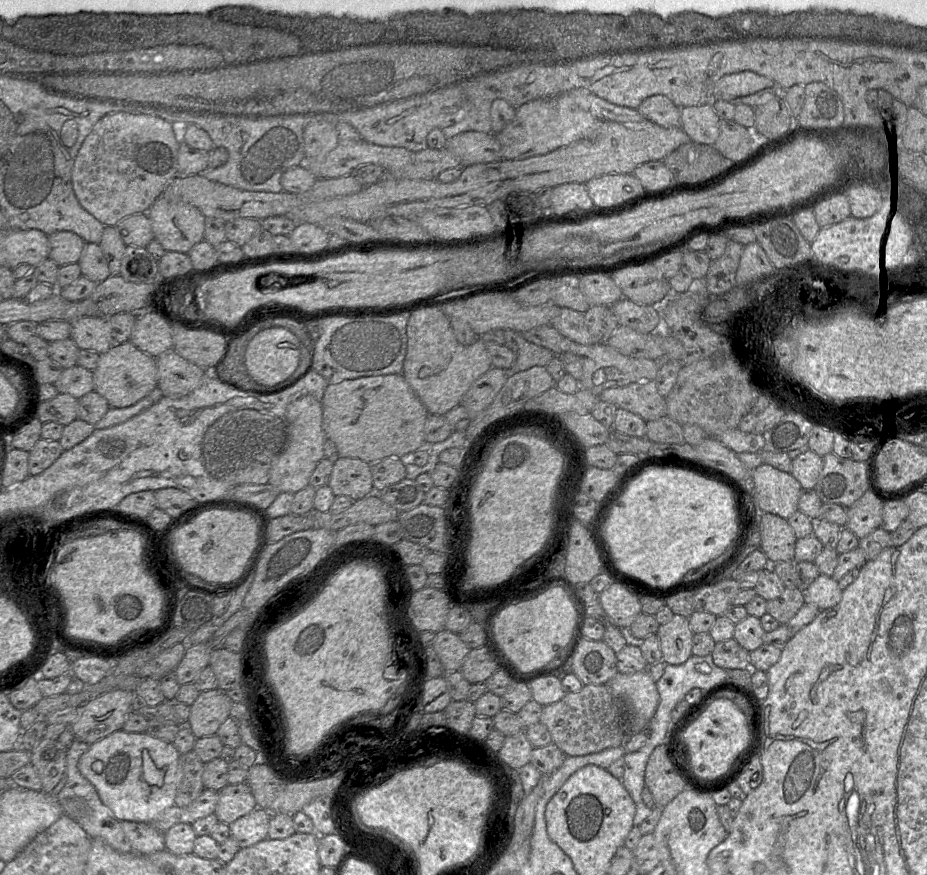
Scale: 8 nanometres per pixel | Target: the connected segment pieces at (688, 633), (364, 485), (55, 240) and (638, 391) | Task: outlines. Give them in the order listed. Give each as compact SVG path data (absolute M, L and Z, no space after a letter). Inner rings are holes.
M673 615L656 633L665 664L680 665L692 656L693 635L689 618Z
M336 457L328 486L335 496L359 500L374 492L372 464L358 458Z
M69 231L55 232L48 236L50 245L49 259L59 267L78 263L86 242L77 234Z
M654 380L607 388L598 396L599 400L610 402L618 408L637 414L645 421L656 420L667 415L665 397L658 392Z

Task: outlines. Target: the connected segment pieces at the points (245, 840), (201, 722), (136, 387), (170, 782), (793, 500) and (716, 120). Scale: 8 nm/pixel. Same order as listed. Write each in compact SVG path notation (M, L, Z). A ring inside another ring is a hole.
M256 808L229 825L230 836L240 848L247 848L268 838L271 813L263 808Z
M219 688L201 691L190 705L187 726L196 739L215 735L230 716L232 700Z
M130 341L114 344L106 353L100 354L97 368L93 371L94 391L101 395L110 408L126 408L134 405L157 387L156 359L139 350Z
M117 730L91 744L80 757L78 769L96 788L102 803L118 821L153 822L162 812L175 805L175 797L182 781L180 753L173 743L153 737L146 732Z
M762 463L750 472L749 487L759 513L788 519L798 509L802 487L791 473Z
M711 104L685 107L681 109L681 128L691 142L713 146L720 134L720 118Z

